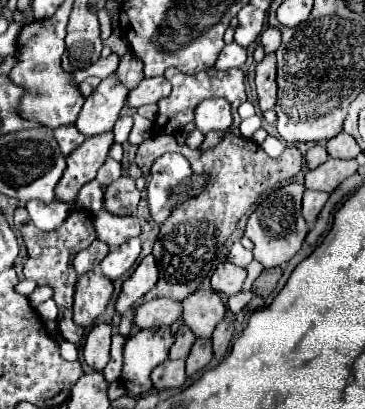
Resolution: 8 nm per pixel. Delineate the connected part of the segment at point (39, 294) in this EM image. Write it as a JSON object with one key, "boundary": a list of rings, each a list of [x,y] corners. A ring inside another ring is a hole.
{"boundary":[[[41,285],[41,287],[37,287],[31,295],[29,295],[29,303],[33,305],[33,307],[37,307],[41,301],[47,301],[47,299],[51,299],[53,297],[53,289],[49,287],[49,285]]]}

